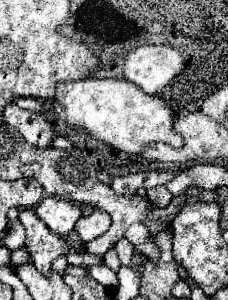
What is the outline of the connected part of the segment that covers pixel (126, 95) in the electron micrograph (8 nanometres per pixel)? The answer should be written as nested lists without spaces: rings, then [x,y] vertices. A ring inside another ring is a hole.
[[[81,79],[57,85],[55,113],[73,127],[83,127],[89,135],[125,153],[143,153],[151,143],[163,141],[181,147],[183,137],[173,129],[175,111],[161,95],[147,95],[137,85],[123,79]]]

